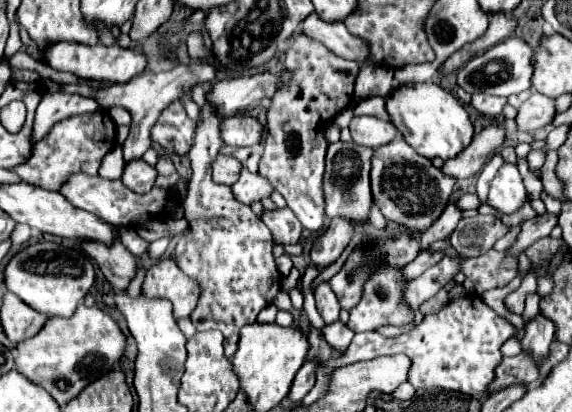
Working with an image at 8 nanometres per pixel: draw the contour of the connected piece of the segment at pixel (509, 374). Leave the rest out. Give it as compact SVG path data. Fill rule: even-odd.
M519 353L515 357L503 357L501 365L495 367L495 377L491 385L485 389L485 393L493 395L517 383L531 385L531 383L537 383L537 379L539 379L539 371L533 365L533 361L527 361L525 353Z

